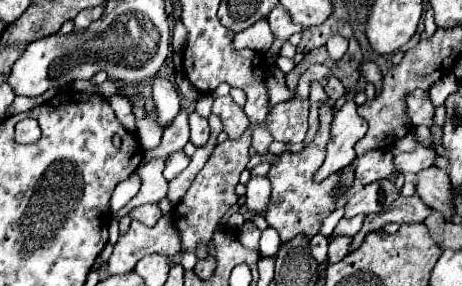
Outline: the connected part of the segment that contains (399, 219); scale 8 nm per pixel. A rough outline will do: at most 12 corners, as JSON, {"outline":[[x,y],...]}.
{"outline":[[400,196],[386,210],[368,214],[350,250],[388,222],[424,222],[432,210],[418,196]]}

